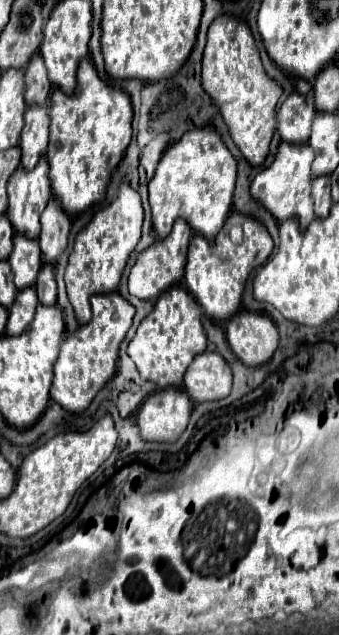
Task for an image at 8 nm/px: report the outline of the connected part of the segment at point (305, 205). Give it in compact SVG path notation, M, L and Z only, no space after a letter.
M280 143L272 165L266 167L264 171L260 171L254 177L254 181L250 185L252 197L258 203L262 203L278 221L286 221L290 217L298 217L300 229L304 229L314 219L312 197L310 197L310 183L312 183L310 165L312 165L312 161L314 161L314 151L312 151L312 147L308 143L304 143L304 145Z

